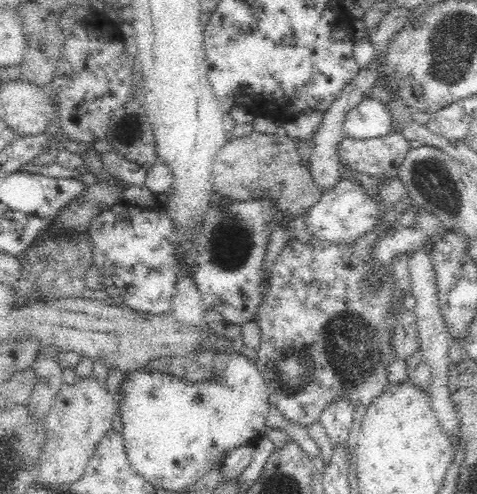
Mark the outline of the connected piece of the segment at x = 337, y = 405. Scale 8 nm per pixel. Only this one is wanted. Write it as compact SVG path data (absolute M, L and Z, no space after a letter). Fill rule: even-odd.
M346 397L334 399L320 415L318 422L326 429L326 433L334 448L344 444L349 438L354 418L355 404Z

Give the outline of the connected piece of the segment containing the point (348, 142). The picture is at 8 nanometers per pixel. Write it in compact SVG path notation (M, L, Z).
M392 132L382 138L358 140L344 137L338 147L339 159L368 180L399 176L399 168L413 143Z

